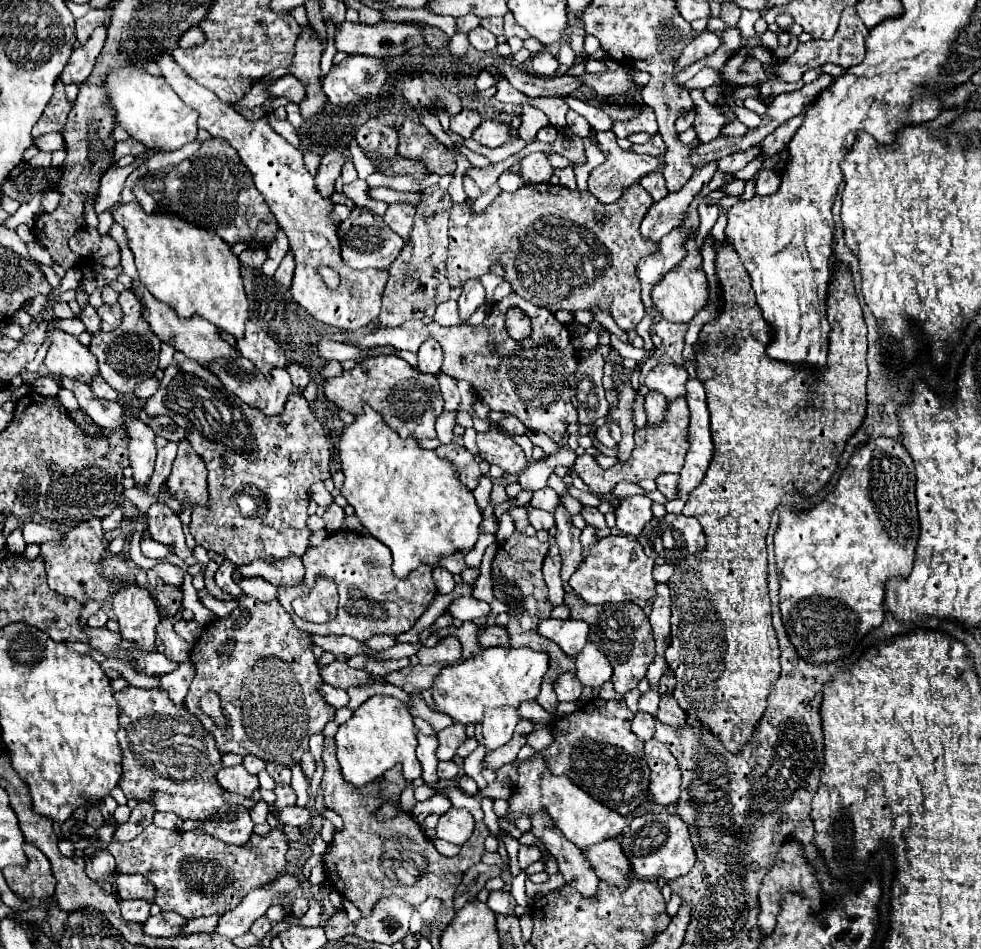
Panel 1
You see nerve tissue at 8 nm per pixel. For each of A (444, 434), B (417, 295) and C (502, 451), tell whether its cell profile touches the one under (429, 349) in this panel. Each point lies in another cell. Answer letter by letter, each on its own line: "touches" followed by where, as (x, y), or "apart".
A: apart
B: apart
C: apart

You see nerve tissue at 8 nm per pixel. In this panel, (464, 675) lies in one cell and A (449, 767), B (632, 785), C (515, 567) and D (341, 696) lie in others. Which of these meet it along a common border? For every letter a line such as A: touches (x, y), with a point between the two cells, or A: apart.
A: apart
B: touches (526, 700)
C: touches (548, 663)
D: apart

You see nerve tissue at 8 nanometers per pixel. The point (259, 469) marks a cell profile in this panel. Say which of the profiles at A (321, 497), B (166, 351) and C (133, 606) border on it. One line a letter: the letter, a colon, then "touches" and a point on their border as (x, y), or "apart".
A: touches (312, 485)
B: touches (171, 361)
C: apart

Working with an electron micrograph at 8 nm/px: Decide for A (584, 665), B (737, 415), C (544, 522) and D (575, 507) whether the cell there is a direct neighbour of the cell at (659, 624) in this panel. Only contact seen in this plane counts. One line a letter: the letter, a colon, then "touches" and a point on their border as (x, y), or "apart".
A: apart
B: touches (669, 619)
C: apart
D: apart

